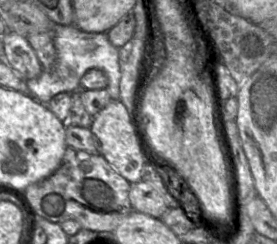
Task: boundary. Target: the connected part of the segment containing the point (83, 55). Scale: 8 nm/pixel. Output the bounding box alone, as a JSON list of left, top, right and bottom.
[26,24,120,104]

